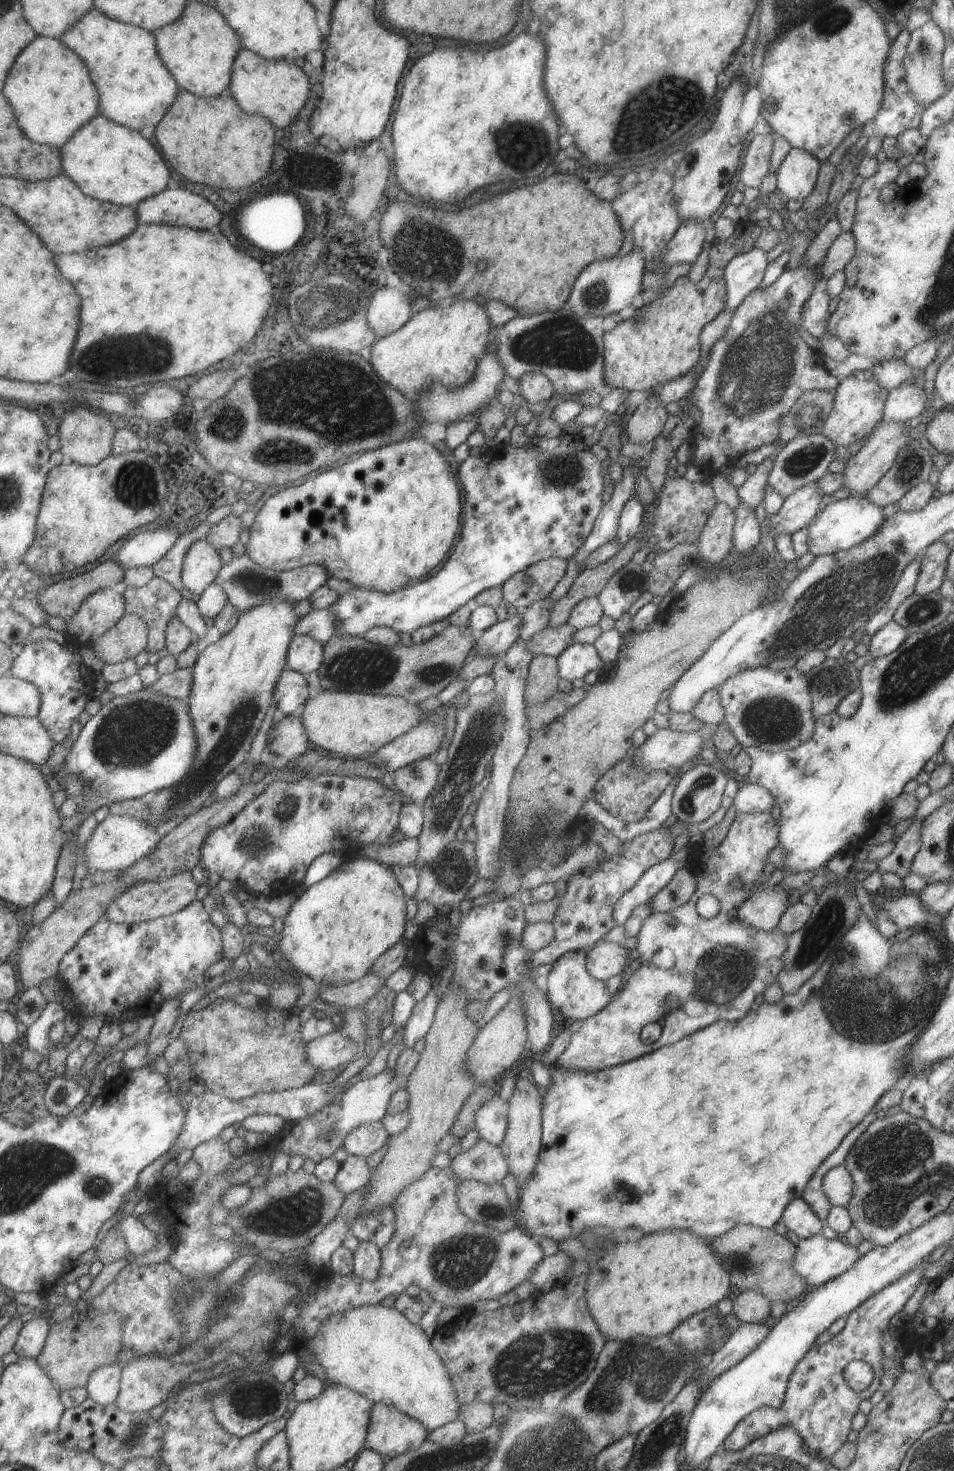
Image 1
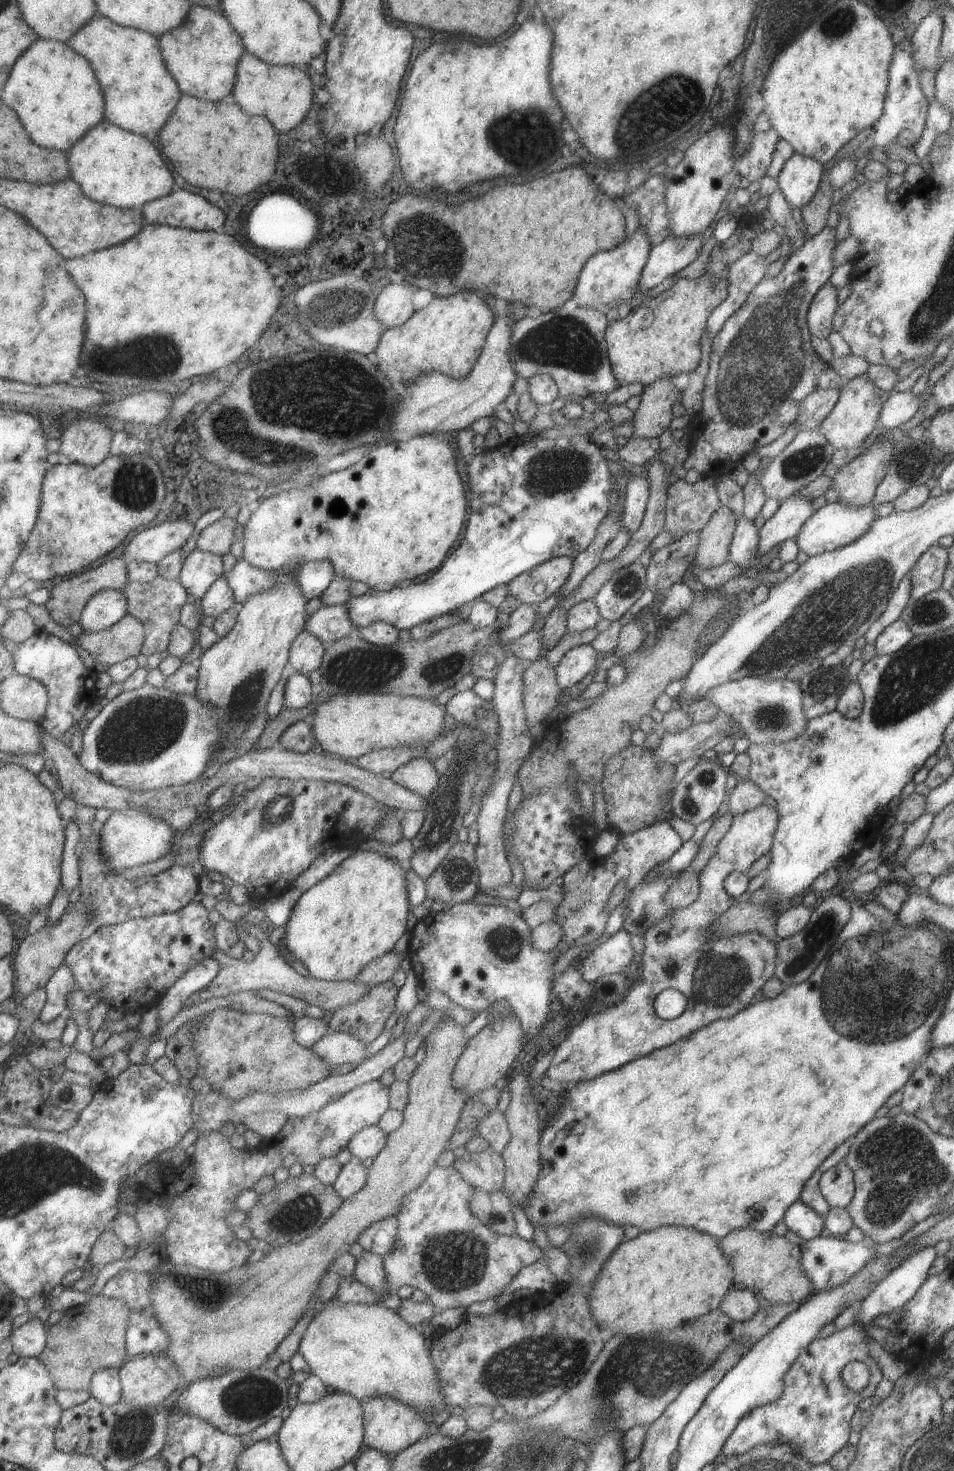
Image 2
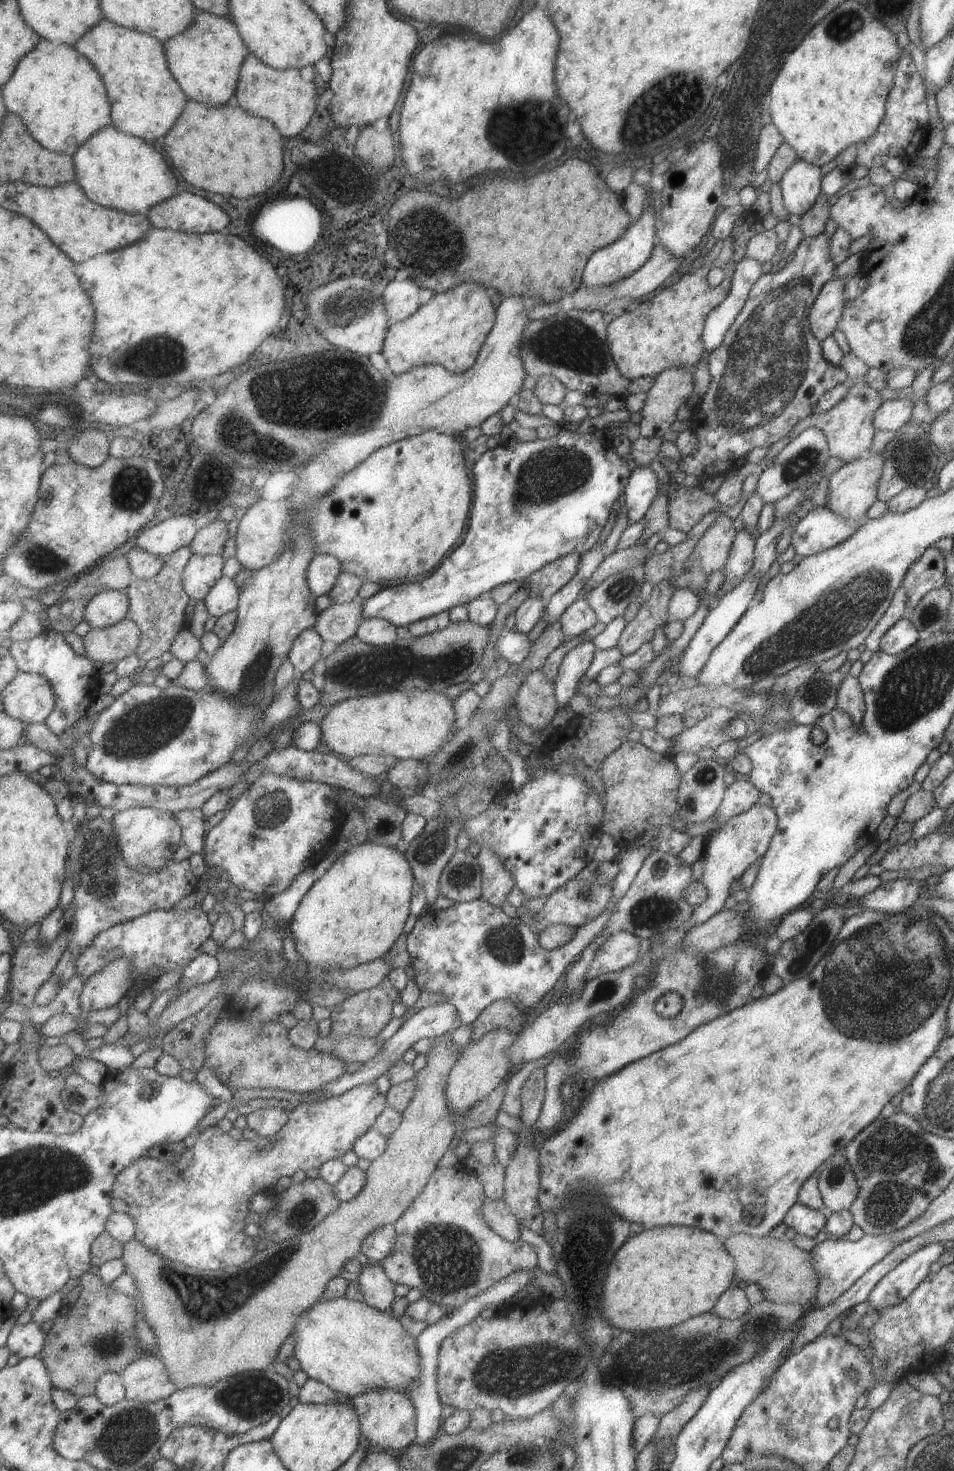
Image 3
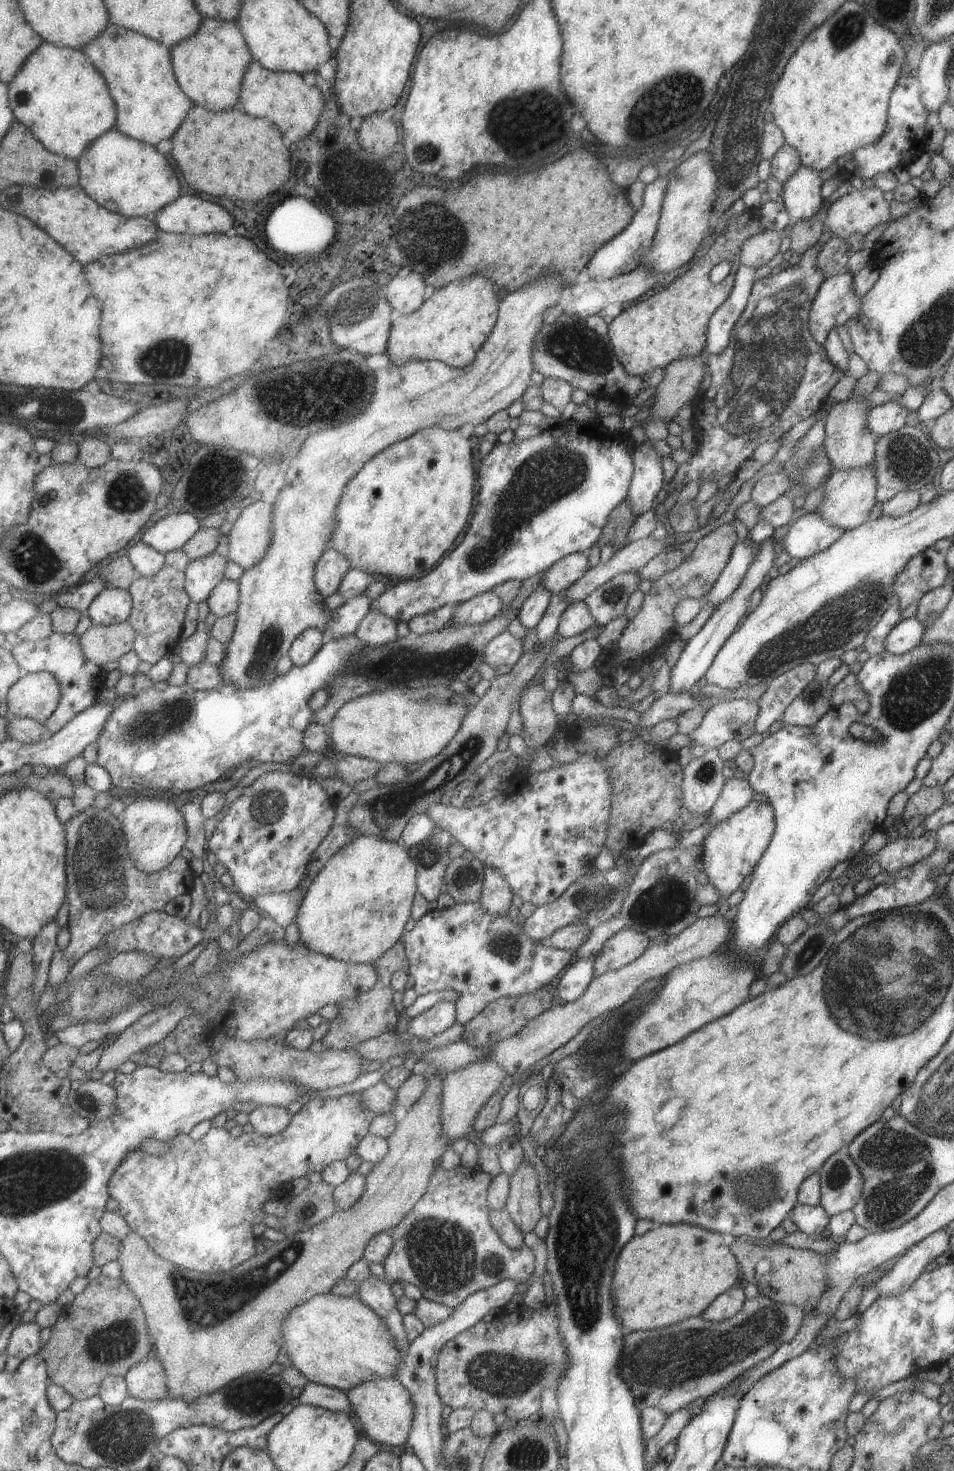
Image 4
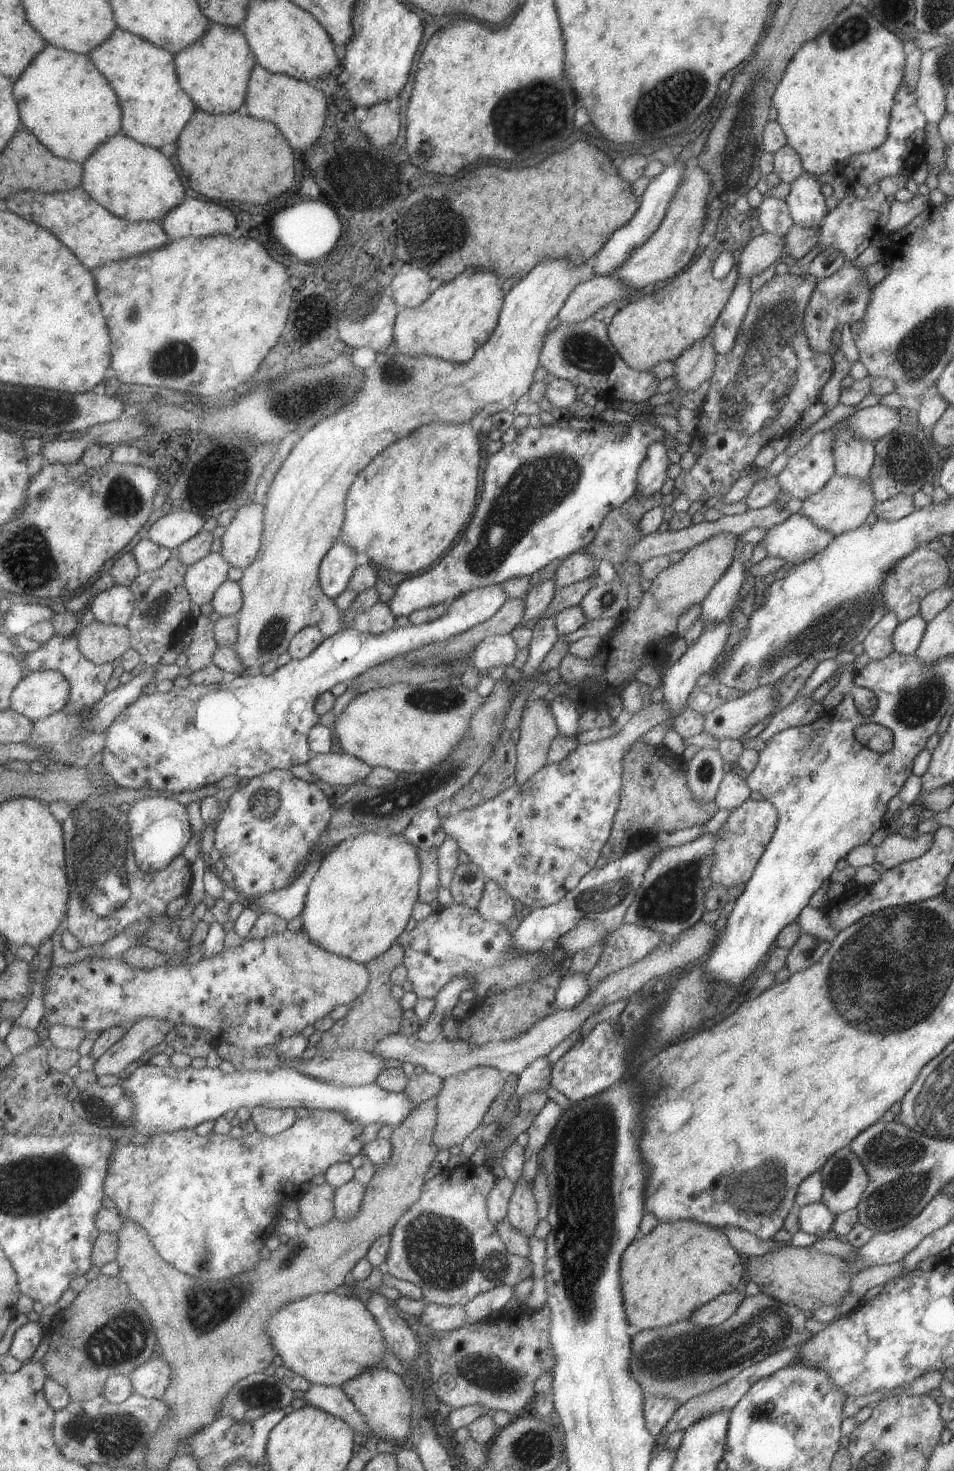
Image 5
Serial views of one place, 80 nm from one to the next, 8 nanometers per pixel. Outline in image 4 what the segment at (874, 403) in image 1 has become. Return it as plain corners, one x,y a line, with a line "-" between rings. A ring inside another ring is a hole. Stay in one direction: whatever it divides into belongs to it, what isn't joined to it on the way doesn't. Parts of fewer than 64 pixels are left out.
865,395
849,397
844,401
833,403
827,410
813,413
815,421
822,421
825,438
823,439
824,452
834,466
833,470
867,467
874,462
874,448
876,436
868,430
865,415
871,408

